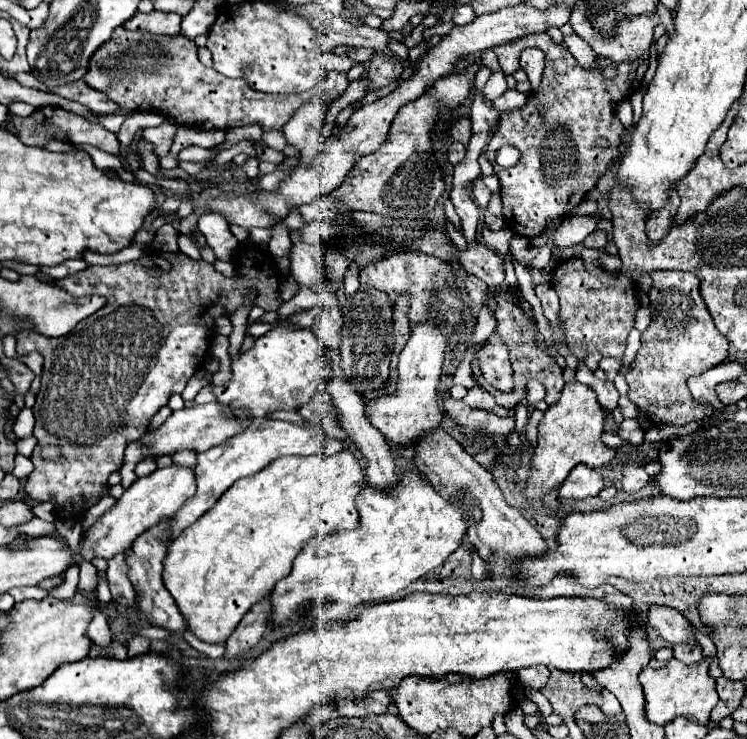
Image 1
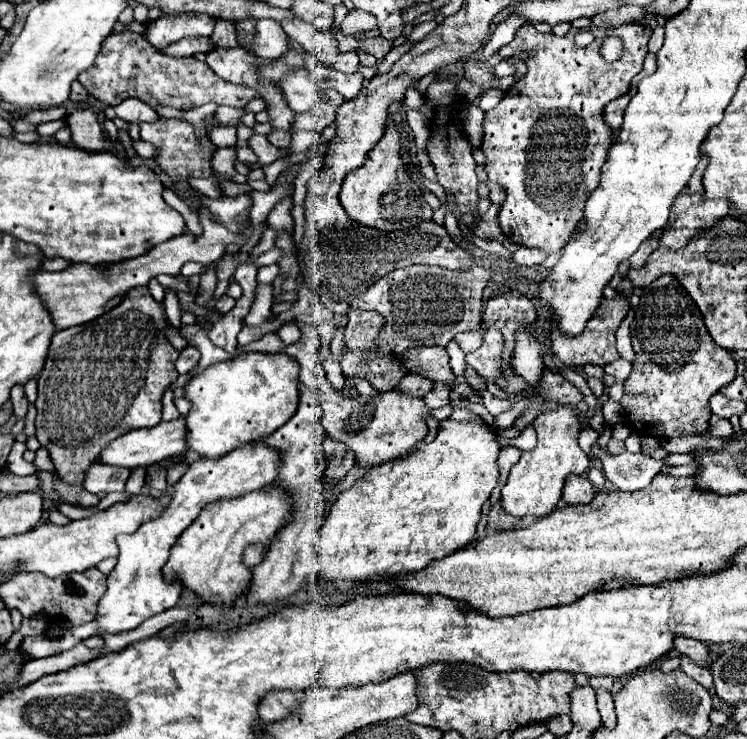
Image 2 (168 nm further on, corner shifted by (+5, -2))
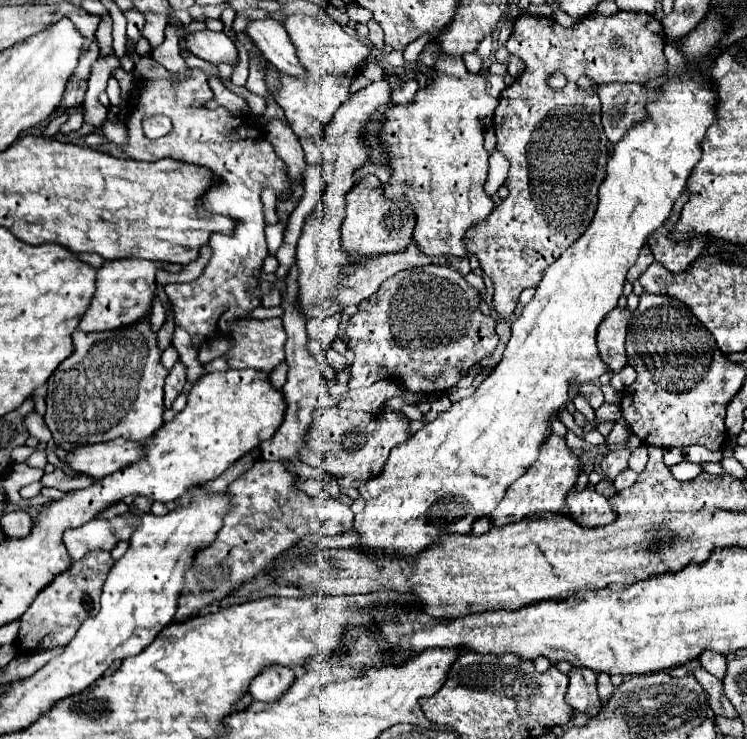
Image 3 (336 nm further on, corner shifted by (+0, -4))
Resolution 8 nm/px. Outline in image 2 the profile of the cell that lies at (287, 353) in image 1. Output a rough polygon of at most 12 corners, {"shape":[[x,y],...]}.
{"shape":[[240,354],[184,386],[182,454],[218,460],[298,408],[300,364]]}

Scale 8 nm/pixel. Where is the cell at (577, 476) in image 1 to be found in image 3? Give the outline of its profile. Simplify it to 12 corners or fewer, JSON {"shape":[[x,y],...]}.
{"shape":[[591,486],[569,490],[569,514],[581,526],[611,524],[615,512]]}

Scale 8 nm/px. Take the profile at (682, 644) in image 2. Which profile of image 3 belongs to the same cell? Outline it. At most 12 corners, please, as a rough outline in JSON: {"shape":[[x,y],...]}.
{"shape":[[711,650],[701,652],[697,660],[707,672],[723,680],[725,660],[723,654]]}

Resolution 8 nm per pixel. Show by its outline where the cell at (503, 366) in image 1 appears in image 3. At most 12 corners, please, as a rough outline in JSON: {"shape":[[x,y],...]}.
{"shape":[[447,266],[397,272],[345,334],[349,388],[437,396],[497,344]]}

